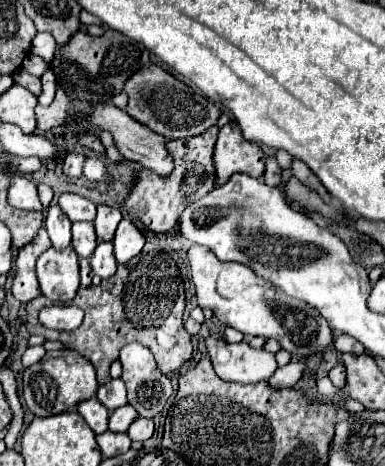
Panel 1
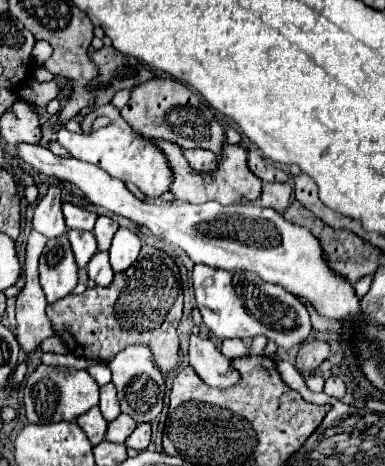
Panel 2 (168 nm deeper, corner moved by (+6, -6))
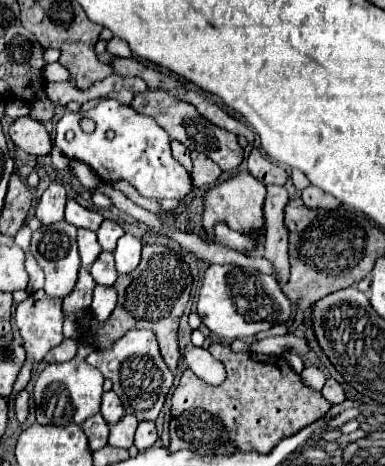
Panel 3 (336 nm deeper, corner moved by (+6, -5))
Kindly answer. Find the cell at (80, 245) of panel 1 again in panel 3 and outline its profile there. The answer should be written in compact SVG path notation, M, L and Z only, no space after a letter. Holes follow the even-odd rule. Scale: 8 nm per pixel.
M79 229L77 243L79 243L81 263L83 263L83 267L89 267L97 259L97 255L101 253L101 245L97 243L97 235L89 229Z

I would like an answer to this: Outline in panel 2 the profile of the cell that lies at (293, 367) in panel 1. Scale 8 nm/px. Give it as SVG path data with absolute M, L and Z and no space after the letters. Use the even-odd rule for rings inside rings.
M305 340L297 352L297 370L313 372L329 354L329 344L323 340Z

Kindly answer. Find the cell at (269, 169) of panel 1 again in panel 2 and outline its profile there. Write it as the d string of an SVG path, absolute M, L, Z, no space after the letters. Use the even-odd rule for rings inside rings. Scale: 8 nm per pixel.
M265 184L263 186L263 194L259 198L257 204L261 204L261 208L273 208L279 214L285 214L287 206L289 206L289 198L291 198L291 186L289 184Z

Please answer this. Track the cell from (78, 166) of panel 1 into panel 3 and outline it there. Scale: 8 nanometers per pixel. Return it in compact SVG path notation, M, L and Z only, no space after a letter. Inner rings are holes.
M53 183L45 189L41 195L35 217L41 221L41 225L53 225L63 221L63 211L65 211L65 201L67 201L67 191L63 185Z

